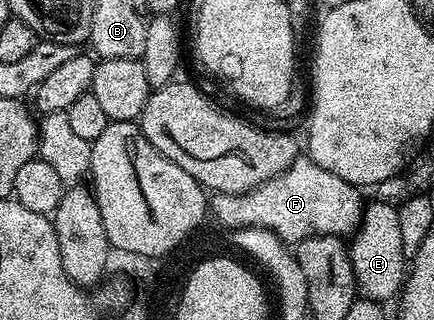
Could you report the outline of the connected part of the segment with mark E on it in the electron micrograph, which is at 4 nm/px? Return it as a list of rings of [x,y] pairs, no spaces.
[[[379,202],[369,203],[360,226],[350,240],[348,257],[354,270],[356,291],[363,299],[385,302],[399,297],[406,279],[406,248],[402,244],[399,207]]]

